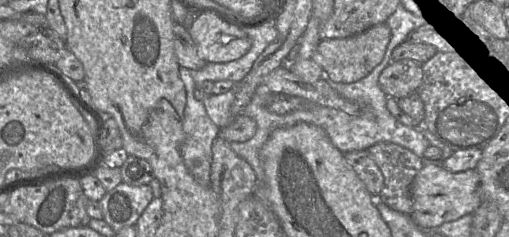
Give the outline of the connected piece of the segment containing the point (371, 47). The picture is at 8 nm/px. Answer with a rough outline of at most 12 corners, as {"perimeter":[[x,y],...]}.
{"perimeter":[[379,24],[320,41],[313,59],[330,83],[353,83],[381,63],[390,39]]}

